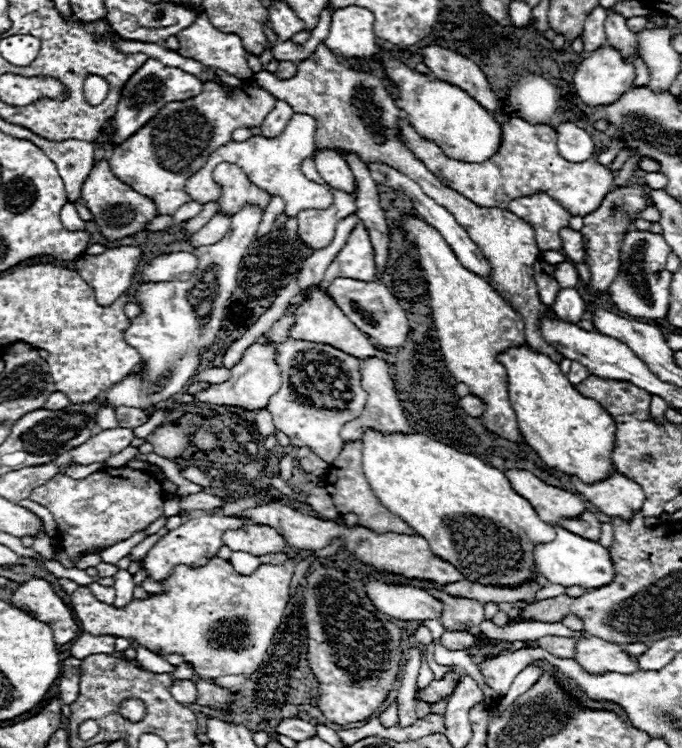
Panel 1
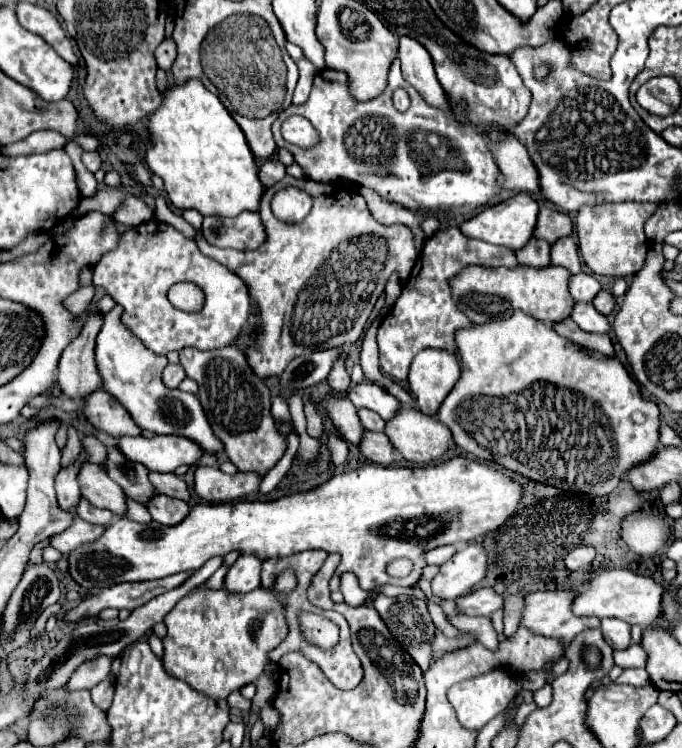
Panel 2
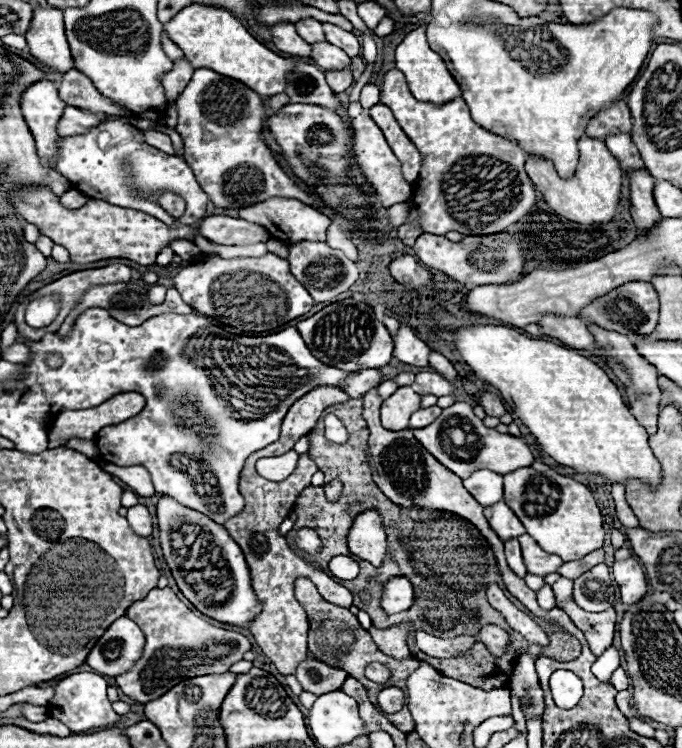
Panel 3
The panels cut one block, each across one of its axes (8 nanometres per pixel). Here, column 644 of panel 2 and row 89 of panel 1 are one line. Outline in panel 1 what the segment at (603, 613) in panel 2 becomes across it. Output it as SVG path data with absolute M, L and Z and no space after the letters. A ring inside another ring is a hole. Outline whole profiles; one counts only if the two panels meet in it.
M602 46L594 50L588 58L584 58L582 64L578 64L574 74L574 88L588 106L602 106L618 100L626 90L630 90L634 86L634 78L634 62L624 60L616 48Z

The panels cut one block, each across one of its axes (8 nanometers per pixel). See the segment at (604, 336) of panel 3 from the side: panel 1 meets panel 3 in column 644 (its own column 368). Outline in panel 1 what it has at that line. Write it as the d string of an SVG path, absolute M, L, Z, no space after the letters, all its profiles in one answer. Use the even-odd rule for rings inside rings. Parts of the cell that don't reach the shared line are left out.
M374 356L370 360L360 362L360 374L362 374L362 388L368 392L368 400L366 400L362 414L342 428L342 440L358 440L368 428L374 428L378 432L388 432L388 434L390 432L402 432L402 434L412 432L404 416L404 410L400 406L400 400L396 396L394 382L390 378L390 366L382 358Z

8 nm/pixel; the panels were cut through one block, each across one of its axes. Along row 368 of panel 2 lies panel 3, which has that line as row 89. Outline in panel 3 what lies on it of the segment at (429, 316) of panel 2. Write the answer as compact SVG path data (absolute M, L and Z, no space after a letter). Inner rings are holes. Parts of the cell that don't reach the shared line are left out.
M390 70L384 76L380 102L394 112L406 136L422 152L422 172L418 176L422 184L412 192L406 224L440 236L448 232L488 236L518 222L534 206L534 184L524 170L526 152L512 140L496 136L472 122L462 98L444 106L418 102L410 94L404 74Z

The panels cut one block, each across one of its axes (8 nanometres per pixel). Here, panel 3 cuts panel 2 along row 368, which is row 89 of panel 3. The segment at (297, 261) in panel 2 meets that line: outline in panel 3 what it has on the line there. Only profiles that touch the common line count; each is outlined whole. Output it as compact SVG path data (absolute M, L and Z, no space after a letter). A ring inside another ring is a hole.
M190 4L164 24L164 32L184 52L194 68L210 68L222 76L240 80L260 96L274 96L284 92L284 78L294 66L292 58L282 58L262 46L230 12L224 10Z

